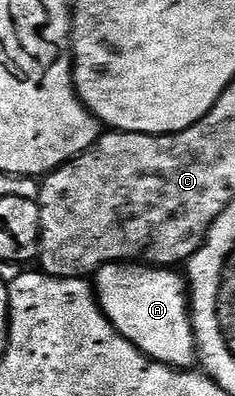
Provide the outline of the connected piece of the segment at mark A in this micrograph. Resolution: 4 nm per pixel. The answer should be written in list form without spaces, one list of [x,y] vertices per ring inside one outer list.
[[[140,261],[108,263],[95,273],[95,294],[114,328],[141,353],[167,367],[189,369],[199,359],[197,338],[193,332],[189,289],[186,280],[177,273]]]

